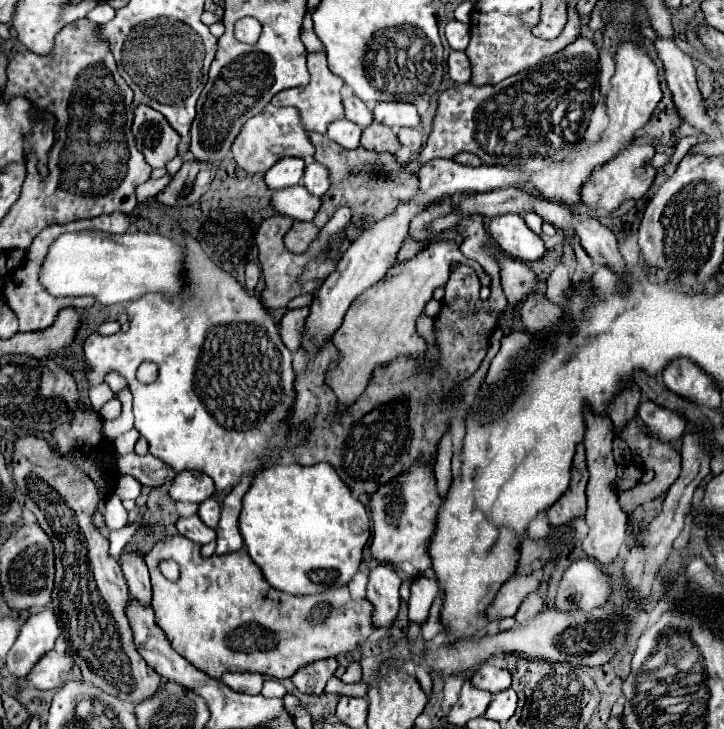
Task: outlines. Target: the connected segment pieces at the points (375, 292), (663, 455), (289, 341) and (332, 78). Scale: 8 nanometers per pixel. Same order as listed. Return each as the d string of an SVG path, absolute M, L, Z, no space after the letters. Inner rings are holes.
M438 241L434 245L428 245L416 257L390 267L384 279L368 287L356 301L352 301L350 309L344 315L342 325L332 335L334 345L342 351L342 359L336 369L328 371L328 379L326 379L328 385L336 391L342 407L352 403L352 399L356 399L360 391L364 391L368 383L368 375L372 375L376 365L384 365L400 353L408 353L412 357L418 355L424 357L426 343L416 333L414 327L416 317L424 311L424 305L430 301L434 289L438 285L446 285L450 275L450 261L468 263L476 271L480 283L484 287L490 285L490 277L484 273L484 269L476 261L466 259L458 251L456 243Z
M636 419L630 421L630 423L622 429L620 437L622 437L622 439L628 443L628 447L632 449L634 461L636 461L638 465L644 465L646 469L652 469L652 471L656 473L656 477L654 477L650 483L646 483L646 485L636 485L632 491L626 491L626 493L618 493L618 495L620 495L620 505L622 505L622 509L624 509L626 513L630 513L630 511L636 509L638 505L642 505L642 503L646 503L646 501L650 501L650 499L654 499L654 497L658 497L658 495L662 495L662 493L668 491L668 487L670 487L670 485L676 481L676 477L680 475L680 463L682 463L682 459L680 459L680 455L672 449L670 443L656 443L654 439L648 439L648 435L644 435L644 431L642 431L642 427L638 425Z
M304 306L300 307L300 309L288 311L288 313L282 317L282 321L280 321L282 341L284 341L284 345L286 345L292 353L300 347L300 343L302 343L302 339L304 339L304 335L306 335L306 319L308 319L309 315L310 307Z
M316 53L316 55L308 55L308 71L310 71L310 83L306 87L294 87L294 89L286 89L280 91L278 95L272 97L272 103L276 107L296 107L302 115L304 127L306 131L314 131L314 133L326 133L328 125L340 117L344 117L344 107L340 101L340 89L344 85L344 81L334 75L326 63L326 55L324 53Z

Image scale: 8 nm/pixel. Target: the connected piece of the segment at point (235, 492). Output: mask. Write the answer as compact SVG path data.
M246 475L242 483L234 487L224 499L220 523L216 529L216 543L218 543L216 553L218 555L226 555L226 553L234 553L242 549L242 535L238 531L238 515L242 509L242 495L250 487L250 481L252 481L252 475Z

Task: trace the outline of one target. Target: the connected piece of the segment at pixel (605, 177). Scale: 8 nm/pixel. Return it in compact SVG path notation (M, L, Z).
M632 143L630 147L626 147L624 151L620 151L614 159L610 159L604 165L596 167L592 171L592 175L588 177L588 181L580 189L580 203L584 207L588 207L590 211L606 211L606 213L612 213L624 201L644 197L646 191L650 189L654 177L656 177L656 169L652 165L648 165L648 161L650 161L650 157L654 153L656 153L654 145L638 145L638 143Z

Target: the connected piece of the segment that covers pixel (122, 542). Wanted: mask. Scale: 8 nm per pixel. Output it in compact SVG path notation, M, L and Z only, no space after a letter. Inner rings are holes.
M142 518L135 520L132 523L129 523L124 528L111 531L109 536L110 547L109 553L112 557L118 558L121 554L123 548L128 544L128 542L132 539L138 528L141 527L143 522Z

